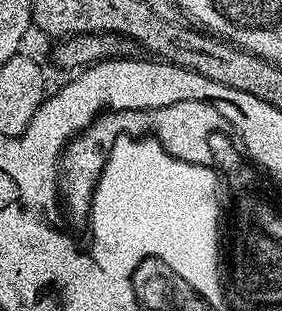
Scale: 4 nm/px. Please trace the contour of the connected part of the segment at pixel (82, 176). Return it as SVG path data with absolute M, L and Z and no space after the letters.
M201 99L197 101L177 101L173 105L161 106L155 110L108 110L96 117L86 129L79 132L63 153L61 171L64 176L75 175L75 184L72 187L64 186L61 191L65 200L65 207L71 210L75 221L82 220L87 204L87 186L89 172L87 163L95 167L99 163L99 155L104 155L117 133L129 133L135 138L150 135L158 139L171 155L181 161L189 161L197 165L205 165L210 170L230 172L226 182L234 184L234 190L241 193L247 187L240 175L251 175L257 171L253 160L247 160L241 152L241 137L233 125L229 125L225 117L217 112L215 106Z

